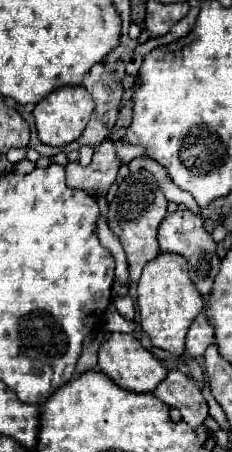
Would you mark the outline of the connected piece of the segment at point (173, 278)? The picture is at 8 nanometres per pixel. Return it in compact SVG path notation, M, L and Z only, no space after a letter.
M160 253L158 259L144 267L138 281L138 305L140 325L144 333L148 333L152 345L172 355L182 355L186 349L186 333L196 315L204 309L204 299L194 291L194 283L190 283L190 277L186 275L186 261L180 259L180 255Z

